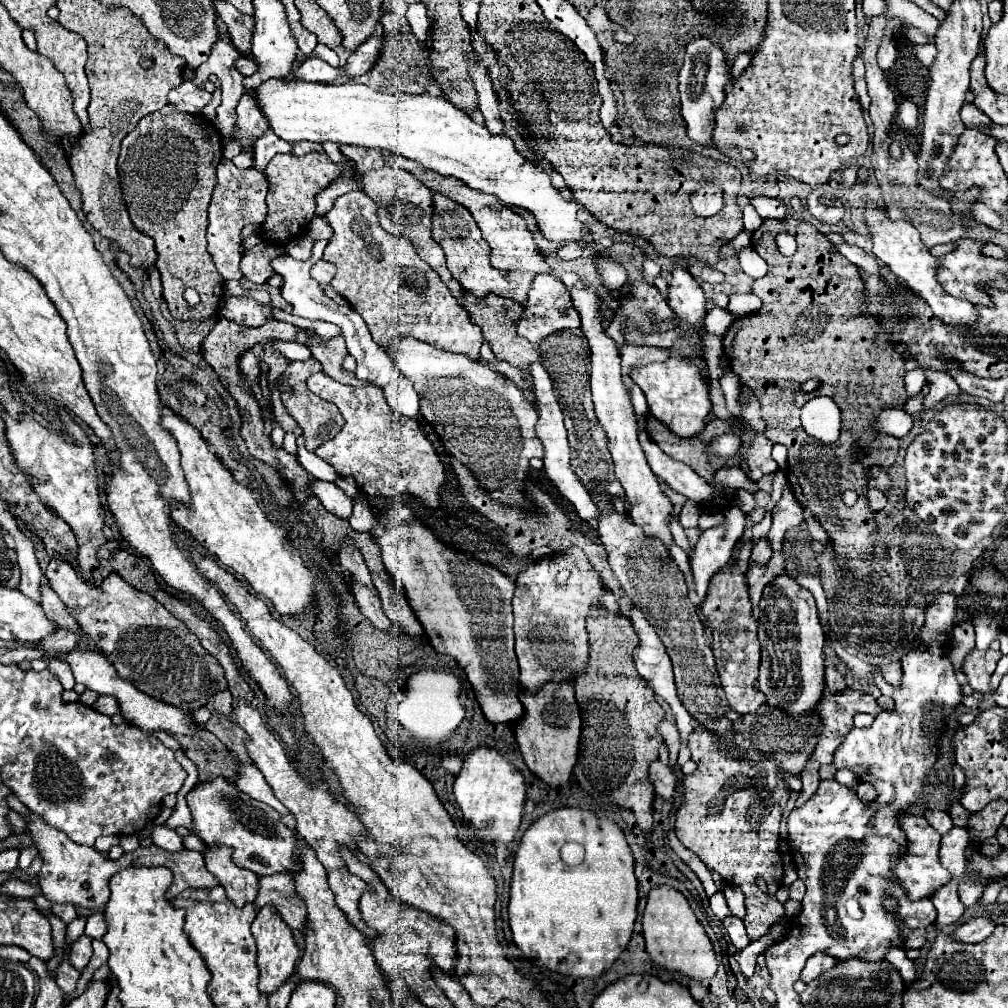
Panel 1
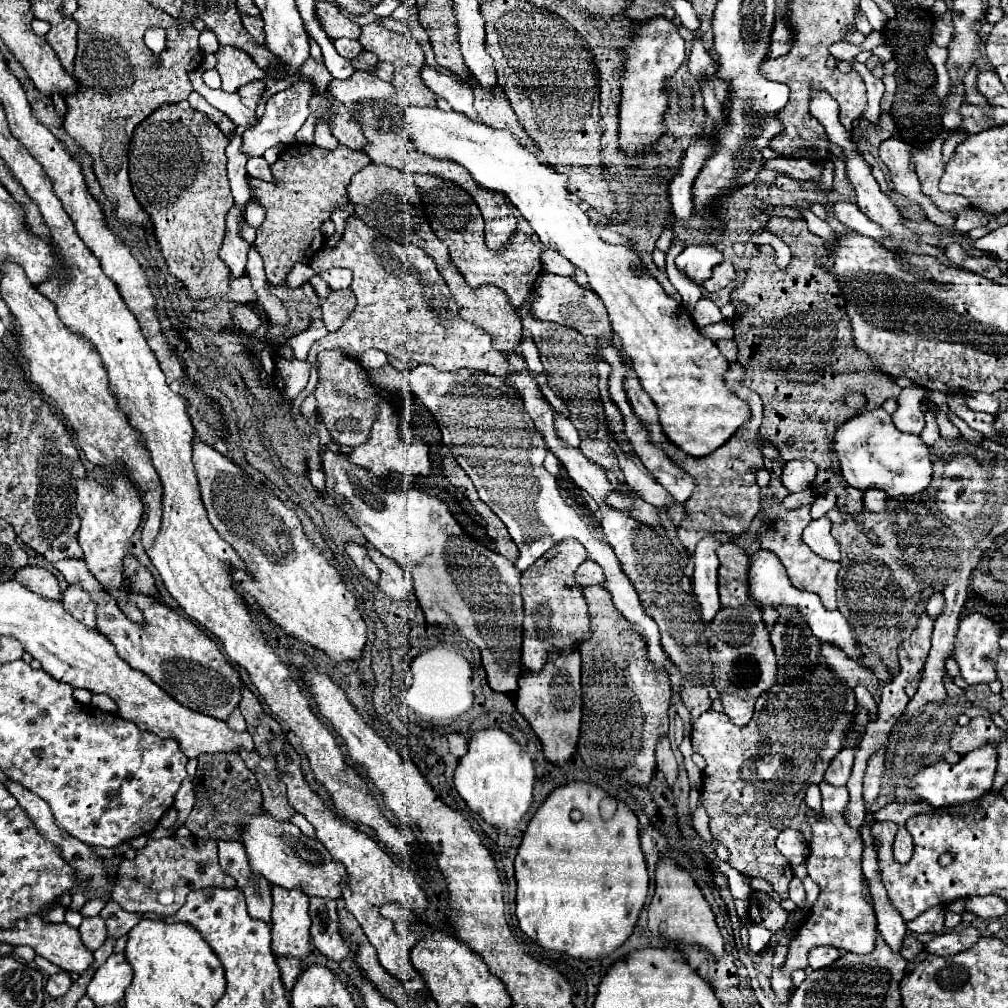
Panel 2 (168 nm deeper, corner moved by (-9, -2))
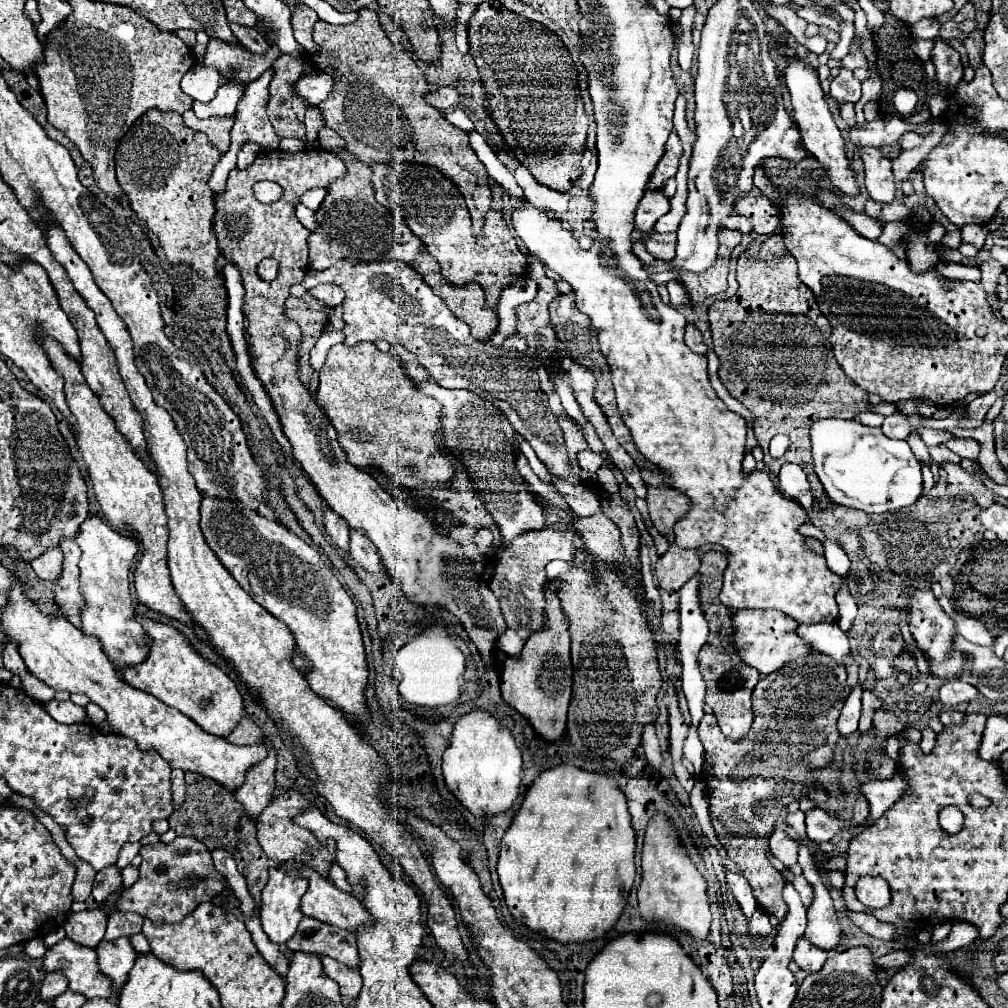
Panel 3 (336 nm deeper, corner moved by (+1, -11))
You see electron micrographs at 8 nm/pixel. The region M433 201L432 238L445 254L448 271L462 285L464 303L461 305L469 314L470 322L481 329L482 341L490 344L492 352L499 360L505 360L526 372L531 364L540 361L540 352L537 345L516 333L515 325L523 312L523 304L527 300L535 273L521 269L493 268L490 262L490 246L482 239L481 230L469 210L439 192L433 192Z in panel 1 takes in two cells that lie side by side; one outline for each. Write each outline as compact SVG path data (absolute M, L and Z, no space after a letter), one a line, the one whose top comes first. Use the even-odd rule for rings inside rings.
M433 192L433 201L432 238L442 248L448 271L462 285L463 291L480 299L492 293L502 296L502 298L515 300L518 304L525 304L535 273L521 269L500 270L493 268L490 262L490 246L486 240L482 239L481 230L469 210L439 192Z
M464 291L464 303L461 305L469 314L470 322L481 329L482 341L490 344L492 352L499 360L505 360L524 372L531 364L540 361L540 352L537 345L516 333L515 325L523 312L523 305L518 304L515 300L502 298L502 296L492 293L480 299L466 291Z

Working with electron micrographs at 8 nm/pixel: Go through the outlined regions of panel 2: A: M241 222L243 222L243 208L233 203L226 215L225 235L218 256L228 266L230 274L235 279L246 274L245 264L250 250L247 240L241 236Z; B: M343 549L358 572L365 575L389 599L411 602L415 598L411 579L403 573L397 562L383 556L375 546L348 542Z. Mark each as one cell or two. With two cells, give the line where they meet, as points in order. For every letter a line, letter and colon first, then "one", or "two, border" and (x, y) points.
A: one
B: two, border (366, 546), (368, 556), (379, 571), (378, 586)

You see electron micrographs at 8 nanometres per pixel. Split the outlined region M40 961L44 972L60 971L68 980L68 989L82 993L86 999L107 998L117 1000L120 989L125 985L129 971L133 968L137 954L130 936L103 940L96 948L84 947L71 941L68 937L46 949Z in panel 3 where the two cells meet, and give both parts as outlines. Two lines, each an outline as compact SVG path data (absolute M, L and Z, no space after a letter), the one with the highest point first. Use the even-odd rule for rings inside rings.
M130 936L118 937L113 940L103 940L95 948L98 967L101 974L110 978L114 991L120 992L125 985L129 971L133 968L137 954Z
M68 937L46 949L40 961L44 972L60 971L68 980L68 989L82 993L86 999L107 998L117 1000L113 982L101 974L95 948L84 947Z

